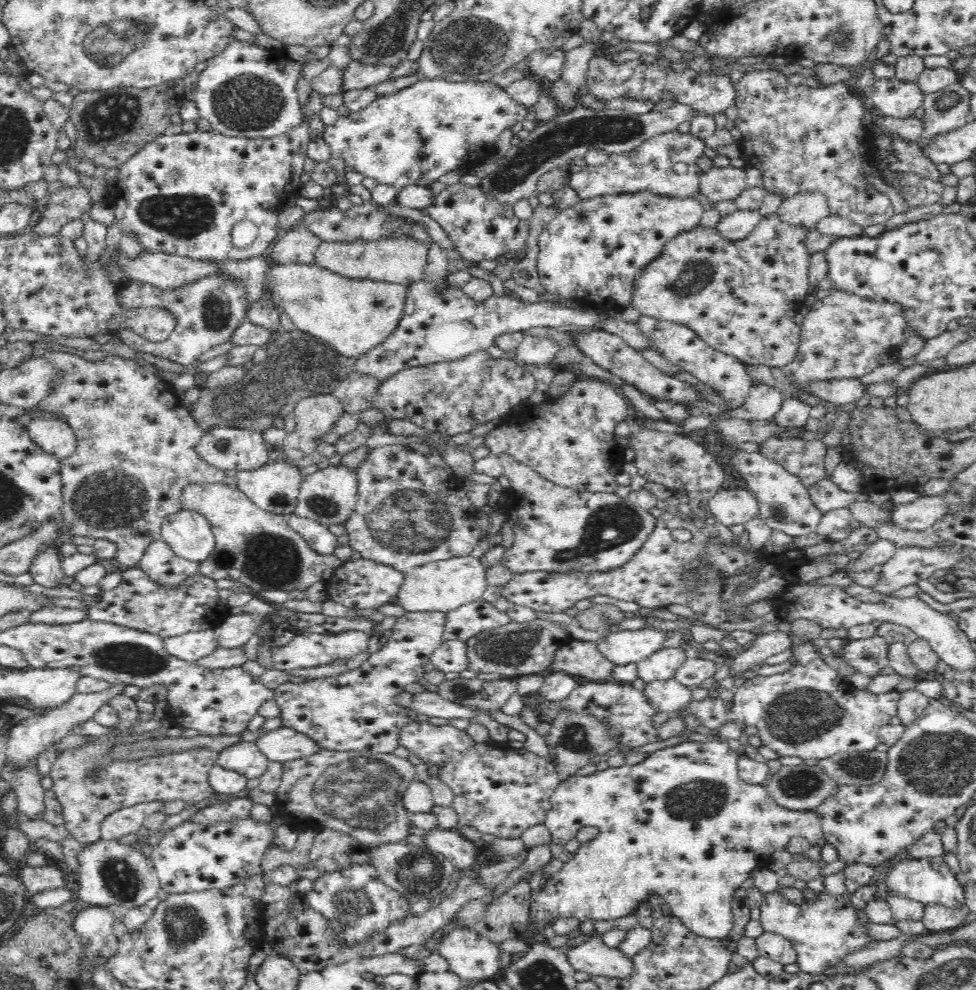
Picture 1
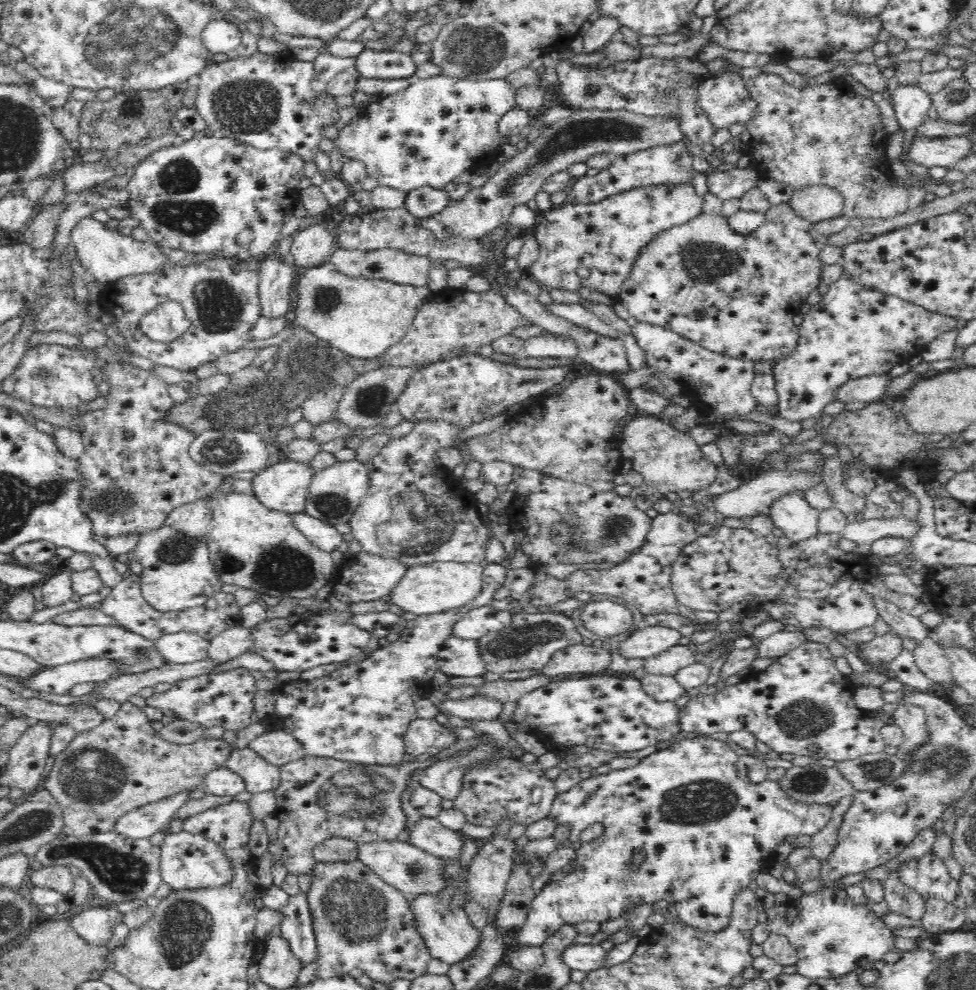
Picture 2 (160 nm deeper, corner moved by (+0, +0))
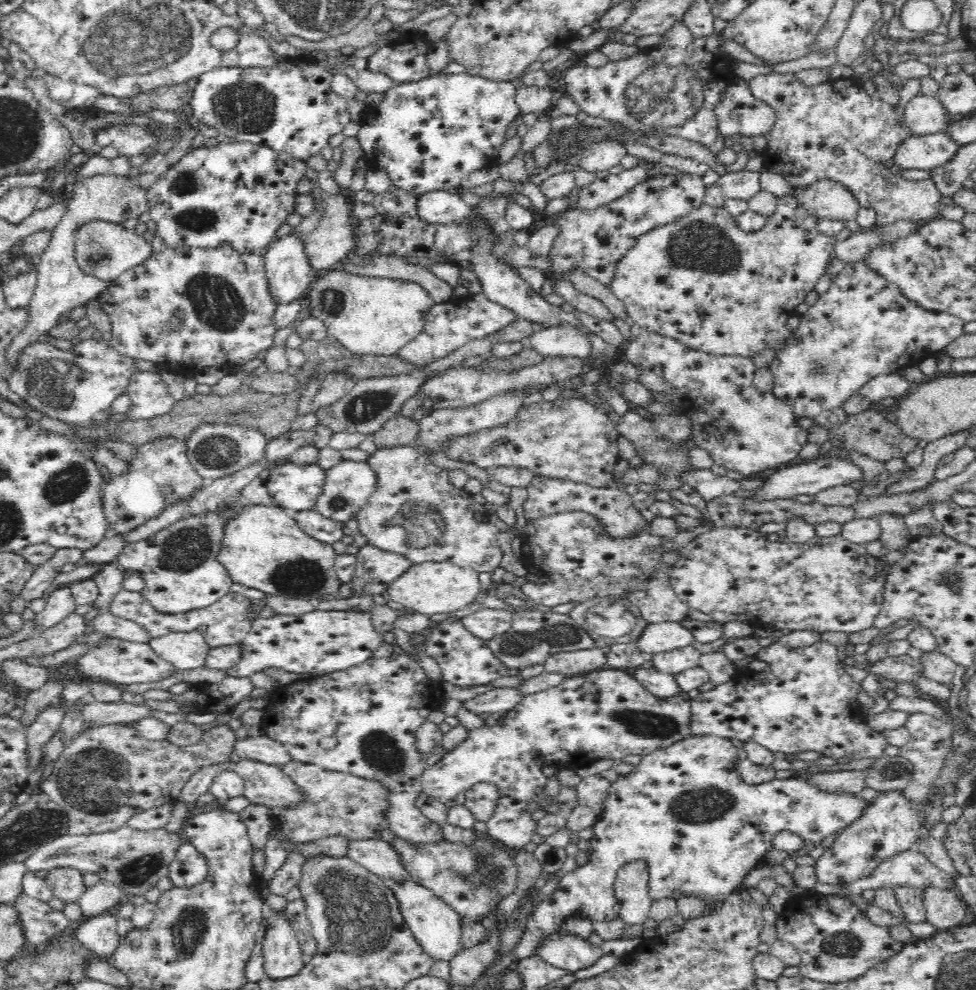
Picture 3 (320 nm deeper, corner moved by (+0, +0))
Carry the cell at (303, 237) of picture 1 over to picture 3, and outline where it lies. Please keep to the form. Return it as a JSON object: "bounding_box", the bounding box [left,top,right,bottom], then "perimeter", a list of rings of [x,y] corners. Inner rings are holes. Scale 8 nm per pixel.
{"bounding_box":[301,185,355,273],"perimeter":[[[313,185],[311,194],[320,195],[324,199],[326,212],[324,212],[316,230],[305,236],[301,241],[309,265],[315,272],[321,273],[334,268],[337,262],[344,261],[352,254],[355,245],[354,228],[352,227],[355,225],[355,221],[352,221],[352,202],[342,195],[341,190],[337,194],[329,194],[320,188],[320,185]]]}

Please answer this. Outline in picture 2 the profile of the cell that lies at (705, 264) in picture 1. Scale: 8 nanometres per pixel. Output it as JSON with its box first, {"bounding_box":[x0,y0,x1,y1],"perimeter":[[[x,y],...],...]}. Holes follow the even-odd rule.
{"bounding_box":[620,203,827,362],"perimeter":[[[789,203],[778,204],[778,206],[772,206],[765,212],[765,221],[754,232],[742,235],[734,232],[727,223],[727,217],[723,214],[709,214],[700,213],[700,216],[693,218],[690,222],[682,224],[680,226],[674,226],[662,234],[658,234],[640,254],[632,272],[624,286],[622,286],[620,302],[632,317],[639,320],[639,322],[650,322],[655,326],[662,326],[670,328],[680,335],[685,336],[693,342],[698,342],[701,346],[704,346],[707,350],[712,350],[714,353],[722,354],[723,356],[729,356],[732,358],[747,358],[750,361],[764,361],[773,360],[774,362],[782,360],[782,358],[788,358],[788,356],[794,353],[794,350],[799,344],[799,328],[794,324],[792,317],[799,314],[800,306],[803,302],[806,302],[808,295],[812,290],[818,288],[818,284],[821,282],[821,272],[823,269],[822,263],[819,259],[819,252],[826,245],[827,236],[820,234],[815,227],[815,223],[808,222],[796,216],[794,211],[790,208]]]}

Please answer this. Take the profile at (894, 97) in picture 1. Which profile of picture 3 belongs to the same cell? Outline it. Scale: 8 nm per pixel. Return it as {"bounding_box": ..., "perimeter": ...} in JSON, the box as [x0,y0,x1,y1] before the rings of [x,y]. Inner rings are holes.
{"bounding_box":[902,91,952,135],"perimeter":[[[922,91],[905,104],[902,120],[914,135],[943,132],[945,126],[952,121],[940,99],[936,95],[924,94]]]}

